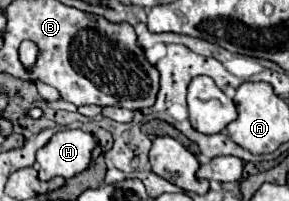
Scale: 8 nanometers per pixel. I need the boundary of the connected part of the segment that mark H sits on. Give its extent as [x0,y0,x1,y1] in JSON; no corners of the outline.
[37,130,97,178]

